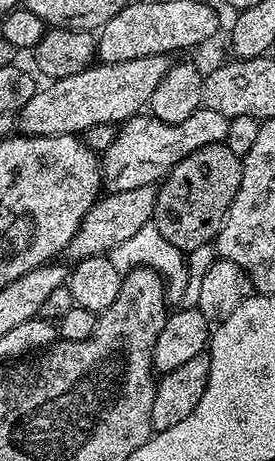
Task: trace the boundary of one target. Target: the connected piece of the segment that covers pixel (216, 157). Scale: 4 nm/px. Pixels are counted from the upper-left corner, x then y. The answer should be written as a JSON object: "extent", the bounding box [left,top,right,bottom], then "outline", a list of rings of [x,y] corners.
{"extent":[153,143,243,254],"outline":[[[226,143],[206,145],[176,163],[163,178],[155,194],[153,223],[165,239],[184,254],[194,254],[202,245],[211,245],[223,220],[231,197],[237,195],[243,162]]]}

